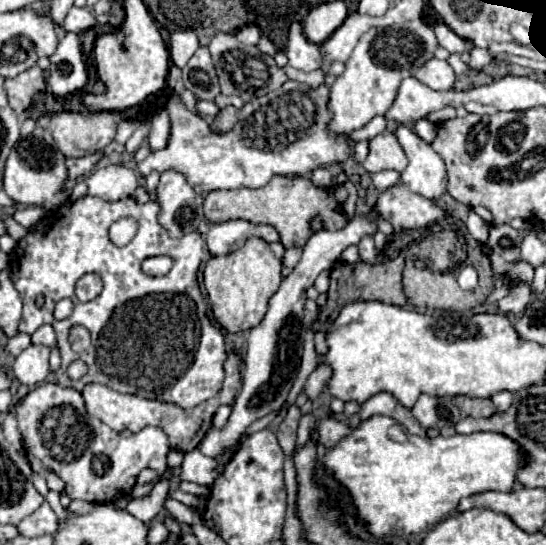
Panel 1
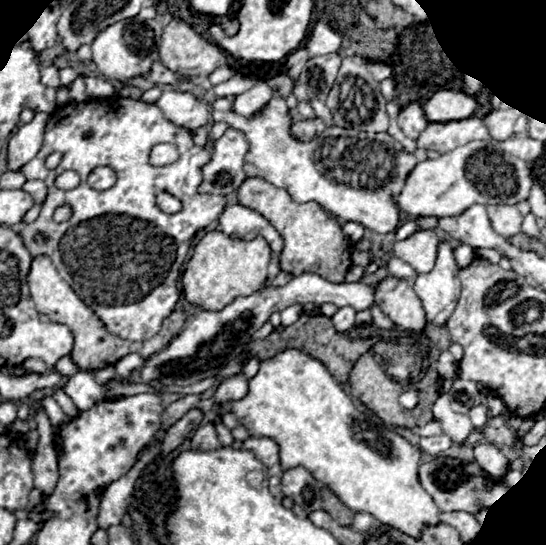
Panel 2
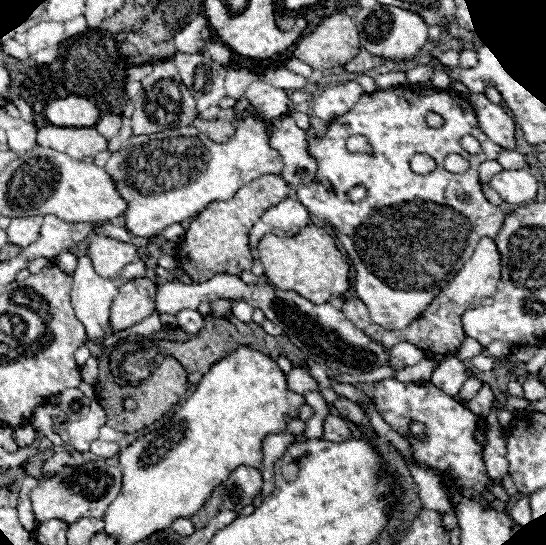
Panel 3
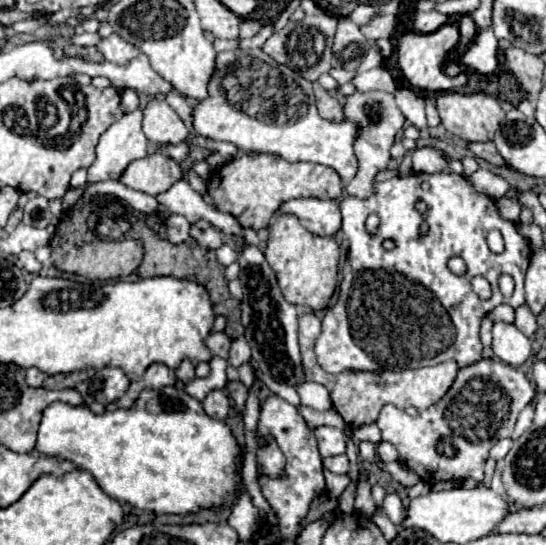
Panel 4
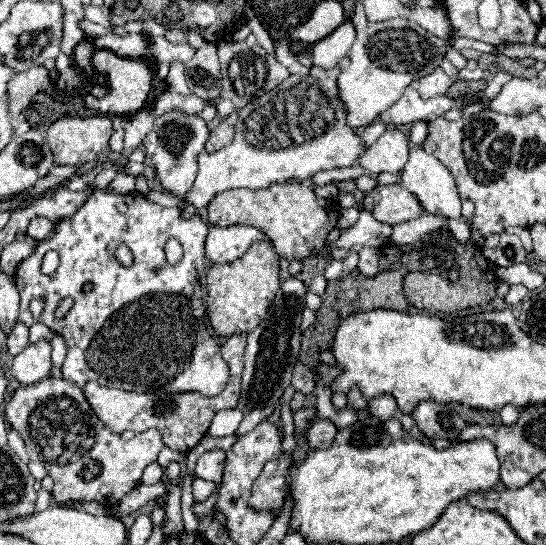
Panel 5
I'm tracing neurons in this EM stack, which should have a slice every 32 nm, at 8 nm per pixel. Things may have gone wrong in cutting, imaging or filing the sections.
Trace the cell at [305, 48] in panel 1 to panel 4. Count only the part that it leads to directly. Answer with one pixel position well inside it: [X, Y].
[248, 29]

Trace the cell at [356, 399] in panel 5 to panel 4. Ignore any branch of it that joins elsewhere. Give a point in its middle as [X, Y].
[184, 372]

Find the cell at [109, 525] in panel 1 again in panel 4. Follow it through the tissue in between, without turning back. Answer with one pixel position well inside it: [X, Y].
[461, 517]

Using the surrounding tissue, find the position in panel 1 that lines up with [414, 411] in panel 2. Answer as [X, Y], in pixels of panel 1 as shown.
[478, 285]

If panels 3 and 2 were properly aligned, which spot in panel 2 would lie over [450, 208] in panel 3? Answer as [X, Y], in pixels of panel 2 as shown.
[76, 224]

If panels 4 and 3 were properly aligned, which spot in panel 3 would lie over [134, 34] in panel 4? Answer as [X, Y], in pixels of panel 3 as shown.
[28, 209]

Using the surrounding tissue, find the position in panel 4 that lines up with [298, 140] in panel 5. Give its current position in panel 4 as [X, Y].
[251, 112]

